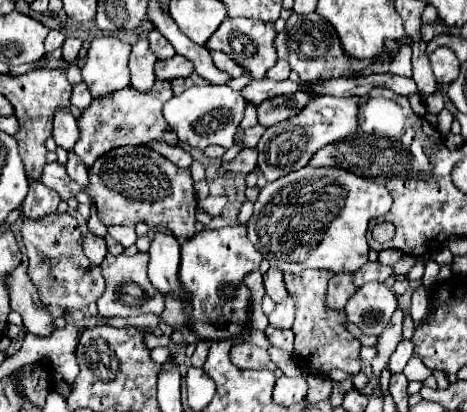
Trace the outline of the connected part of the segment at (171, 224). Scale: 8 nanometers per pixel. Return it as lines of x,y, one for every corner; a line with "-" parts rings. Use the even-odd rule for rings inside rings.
125,145
111,149
101,155
89,169
89,185
81,187
69,179
61,163
47,163
43,169
43,183
55,189
61,199
71,199
79,191
85,191
97,205
99,219
103,225
137,225
145,221
149,227
163,225
177,237
193,237
195,229
195,209
197,199
193,193
193,179
189,169
175,167
161,153
147,145

